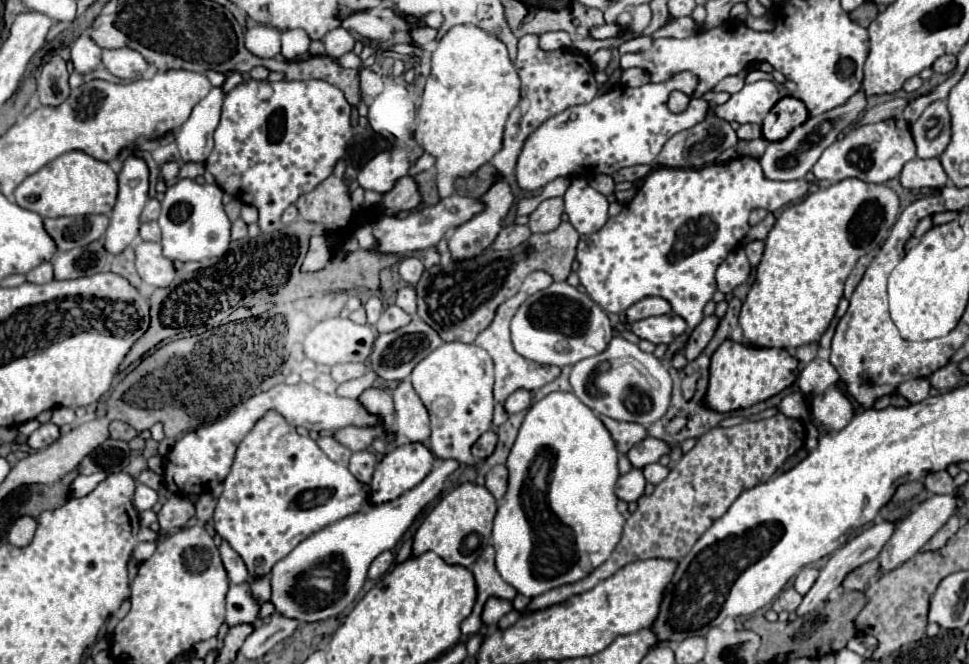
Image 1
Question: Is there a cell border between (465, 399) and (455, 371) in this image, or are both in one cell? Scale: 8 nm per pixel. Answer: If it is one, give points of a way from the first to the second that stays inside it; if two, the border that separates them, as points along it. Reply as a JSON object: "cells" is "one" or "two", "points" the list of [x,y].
{"cells":"one","points":[[456,385]]}

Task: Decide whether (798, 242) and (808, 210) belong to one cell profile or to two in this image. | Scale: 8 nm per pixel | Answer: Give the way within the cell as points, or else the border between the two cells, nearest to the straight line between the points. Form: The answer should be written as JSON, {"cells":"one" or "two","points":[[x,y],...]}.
{"cells":"one","points":[[812,231],[817,223]]}

